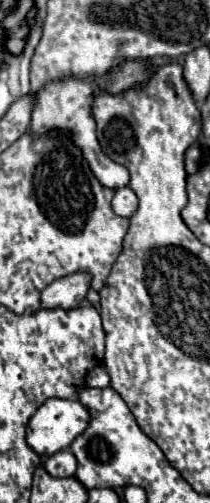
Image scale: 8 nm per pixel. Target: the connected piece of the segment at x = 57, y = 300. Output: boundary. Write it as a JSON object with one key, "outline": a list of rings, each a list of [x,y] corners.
{"outline":[[[75,272],[65,278],[55,280],[41,292],[43,308],[77,308],[87,292],[91,290],[91,274],[89,272]]]}

